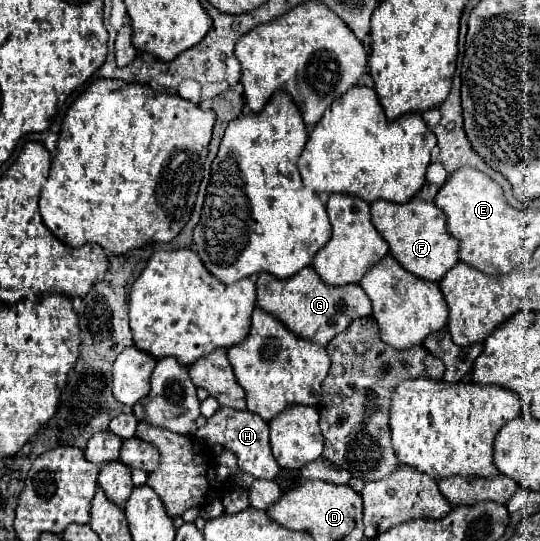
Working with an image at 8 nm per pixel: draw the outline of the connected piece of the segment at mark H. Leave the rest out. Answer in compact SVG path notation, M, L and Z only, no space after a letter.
M220 407L204 427L196 431L196 437L206 445L224 445L238 457L238 467L256 479L274 479L278 473L278 463L274 463L274 455L270 451L270 439L268 439L268 423L250 411L238 411Z

